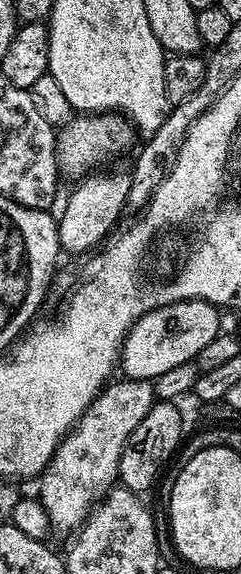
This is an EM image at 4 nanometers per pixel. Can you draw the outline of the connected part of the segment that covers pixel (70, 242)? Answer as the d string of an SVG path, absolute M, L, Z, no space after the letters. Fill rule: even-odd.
M111 168L88 173L72 185L75 187L63 206L63 215L58 215L57 218L60 251L67 253L68 250L71 254L83 254L91 249L94 251L120 225L119 217L122 216L123 210L128 209L127 197L131 187L131 175L126 169L107 169Z

